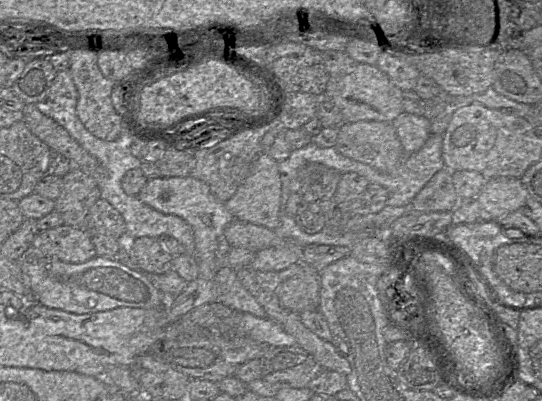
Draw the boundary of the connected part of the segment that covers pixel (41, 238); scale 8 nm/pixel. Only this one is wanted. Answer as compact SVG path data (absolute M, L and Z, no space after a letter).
M63 224L39 231L24 258L57 258L67 263L83 263L96 255L88 230Z

